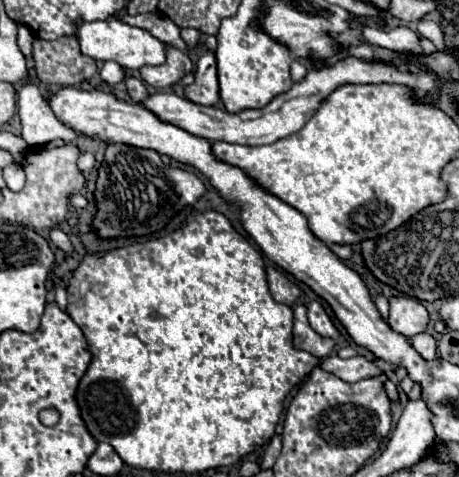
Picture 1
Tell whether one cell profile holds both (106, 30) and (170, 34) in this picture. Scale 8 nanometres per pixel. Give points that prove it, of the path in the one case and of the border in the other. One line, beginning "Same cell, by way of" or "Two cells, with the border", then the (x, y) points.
Two cells, with the border (119, 16), (128, 25), (150, 31), (154, 37), (165, 43), (166, 47)

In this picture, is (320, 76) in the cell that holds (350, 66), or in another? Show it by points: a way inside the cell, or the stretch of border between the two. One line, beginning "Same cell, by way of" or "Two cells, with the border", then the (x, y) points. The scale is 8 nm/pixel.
Same cell, by way of (337, 74)

